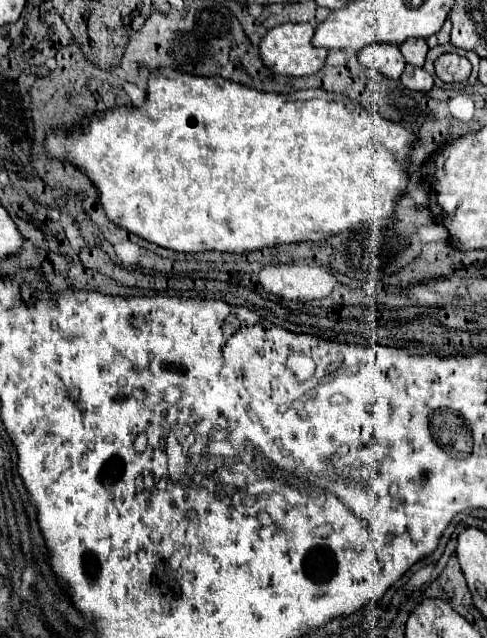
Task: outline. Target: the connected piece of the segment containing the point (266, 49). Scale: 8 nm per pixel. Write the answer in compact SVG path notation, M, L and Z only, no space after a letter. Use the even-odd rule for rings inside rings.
M283 23L277 27L271 27L259 43L259 57L267 69L279 75L289 75L289 77L303 77L303 75L313 75L325 65L327 49L317 49L311 45L315 27L311 23Z

